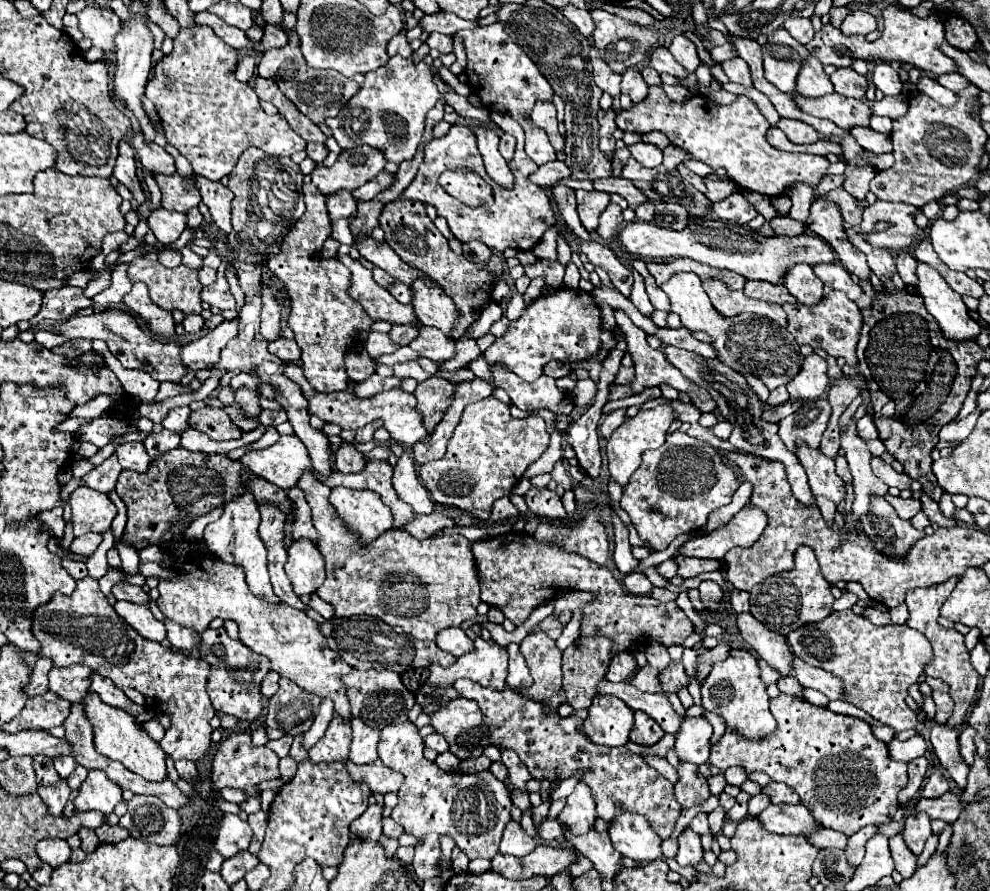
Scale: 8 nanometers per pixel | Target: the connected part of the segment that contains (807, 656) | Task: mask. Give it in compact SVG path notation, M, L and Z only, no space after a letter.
M834 611L816 625L804 625L788 635L788 645L808 665L826 669L842 679L848 703L866 711L880 723L896 731L914 729L918 725L916 713L906 705L906 689L918 681L924 663L932 659L932 645L908 625L876 627L866 617L848 611Z

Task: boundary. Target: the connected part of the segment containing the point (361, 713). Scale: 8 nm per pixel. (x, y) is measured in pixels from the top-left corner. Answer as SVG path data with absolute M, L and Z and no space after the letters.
M352 669L350 675L342 677L346 681L346 695L350 699L352 717L360 717L366 725L384 729L386 725L400 725L408 721L408 711L414 707L414 695L404 687L402 679L394 671L358 671Z

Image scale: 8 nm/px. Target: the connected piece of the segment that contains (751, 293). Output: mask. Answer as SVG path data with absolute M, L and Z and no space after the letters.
M746 281L744 293L748 297L770 301L770 303L778 303L778 305L796 303L794 297L790 297L790 293L786 293L784 285L774 285L774 283L766 283L766 281Z

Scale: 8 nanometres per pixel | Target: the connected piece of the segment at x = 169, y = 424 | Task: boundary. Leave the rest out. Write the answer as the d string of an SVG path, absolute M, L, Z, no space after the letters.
M178 407L178 409L170 409L170 411L168 411L168 415L162 419L164 429L184 433L184 431L188 429L188 413L190 413L190 407Z

